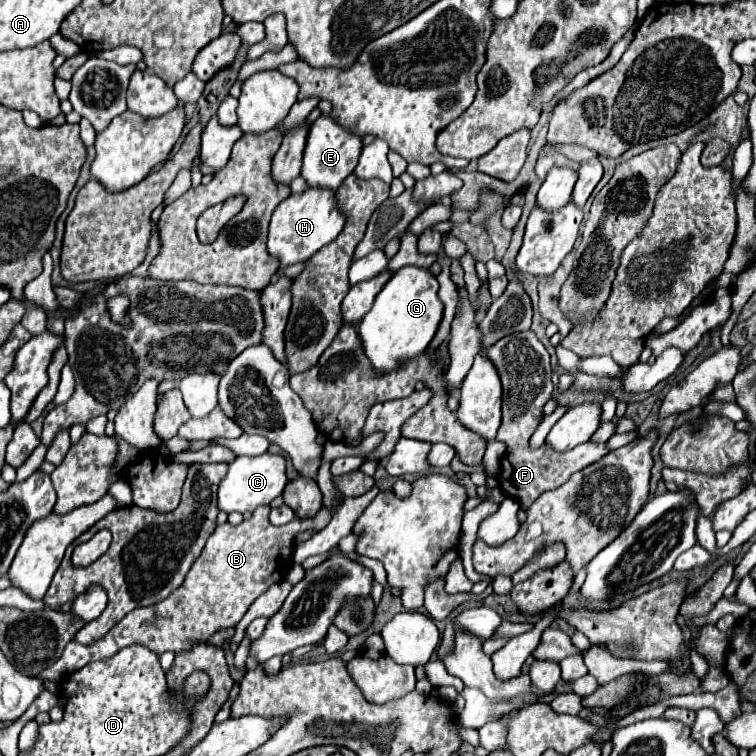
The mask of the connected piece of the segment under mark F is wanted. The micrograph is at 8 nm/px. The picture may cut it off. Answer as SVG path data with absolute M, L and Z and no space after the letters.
M534 331L512 333L488 349L488 355L502 379L504 401L502 401L502 427L498 429L496 439L508 445L508 451L502 459L502 473L498 475L500 489L520 501L522 509L528 509L532 501L544 491L556 489L570 479L572 473L588 467L602 459L608 449L604 443L588 443L588 447L574 447L566 453L558 453L552 447L544 445L536 451L528 447L528 439L542 421L542 407L550 399L552 393L552 377L550 377L550 355L544 349L542 341Z

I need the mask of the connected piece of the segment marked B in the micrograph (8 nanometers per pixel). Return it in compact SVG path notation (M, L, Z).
M338 501L338 505L334 507L322 505L322 509L314 517L292 519L290 523L280 527L270 523L270 507L258 507L252 517L244 519L240 525L218 525L208 537L200 557L192 563L184 583L176 591L172 591L156 605L130 611L120 623L116 623L100 641L90 647L72 641L70 645L66 645L64 655L50 669L38 673L38 677L54 681L62 677L64 671L74 673L86 663L108 659L120 649L135 643L152 649L158 655L166 651L184 653L194 645L208 645L208 639L214 633L226 627L234 627L256 597L286 579L292 565L296 535L304 531L324 529L338 513L340 505L342 501Z

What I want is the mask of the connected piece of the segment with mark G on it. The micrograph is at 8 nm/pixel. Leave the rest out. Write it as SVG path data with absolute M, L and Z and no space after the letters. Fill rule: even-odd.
M406 267L398 273L392 275L392 279L382 287L382 291L376 295L372 309L364 315L364 319L358 325L358 335L362 341L362 349L366 357L370 359L374 371L378 375L392 373L394 369L402 369L402 365L410 363L412 357L420 357L430 341L434 339L438 325L442 321L442 301L438 299L438 281L428 269L418 269L418 267Z

